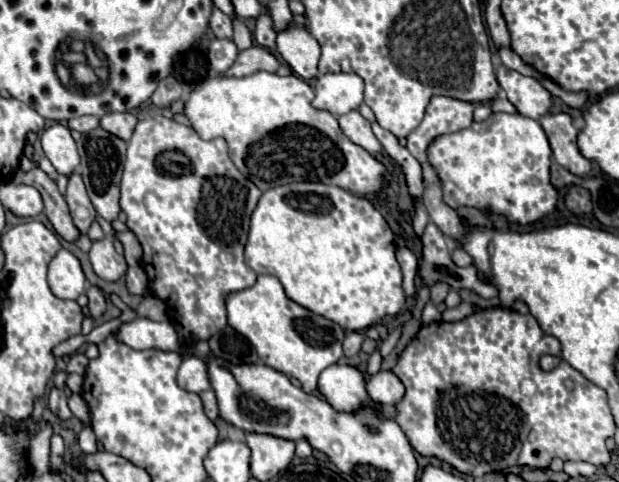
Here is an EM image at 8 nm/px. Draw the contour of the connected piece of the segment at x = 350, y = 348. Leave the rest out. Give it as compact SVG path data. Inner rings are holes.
M346 333L346 339L342 343L344 357L354 357L360 351L360 345L362 345L362 335L360 333Z

